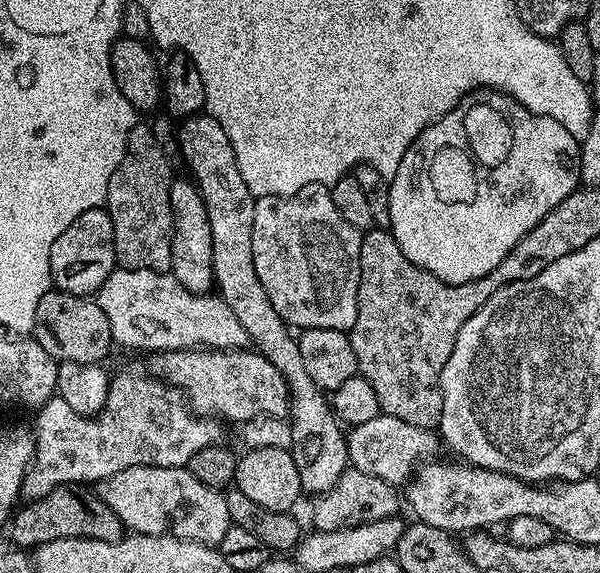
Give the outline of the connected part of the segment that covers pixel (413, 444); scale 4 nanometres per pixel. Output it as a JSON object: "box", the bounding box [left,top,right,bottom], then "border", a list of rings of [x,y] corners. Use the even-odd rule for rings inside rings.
{"box":[346,414,440,486],"border":[[[380,414],[369,422],[360,422],[360,426],[349,429],[346,455],[349,467],[364,470],[364,474],[376,474],[376,478],[384,478],[384,482],[402,486],[413,477],[416,466],[437,457],[434,455],[438,452],[438,444],[440,436],[437,431]]]}

